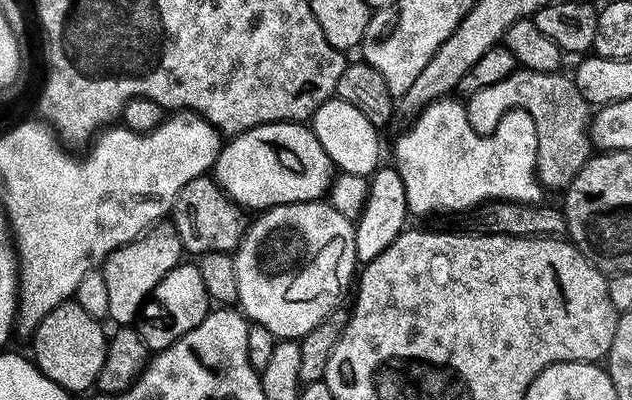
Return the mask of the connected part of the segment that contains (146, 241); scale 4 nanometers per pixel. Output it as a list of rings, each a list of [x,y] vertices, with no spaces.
[[[162,220],[145,231],[140,238],[120,246],[106,256],[100,267],[103,280],[107,280],[107,312],[108,321],[118,327],[125,328],[137,318],[144,302],[150,301],[153,290],[171,272],[171,268],[182,265],[183,247],[179,232],[174,228],[172,221]]]

